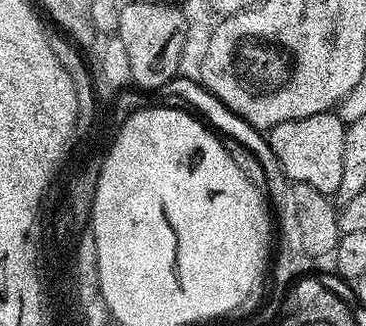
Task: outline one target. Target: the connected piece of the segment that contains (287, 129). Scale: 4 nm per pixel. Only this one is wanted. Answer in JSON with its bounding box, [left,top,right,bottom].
[268,111,346,195]

